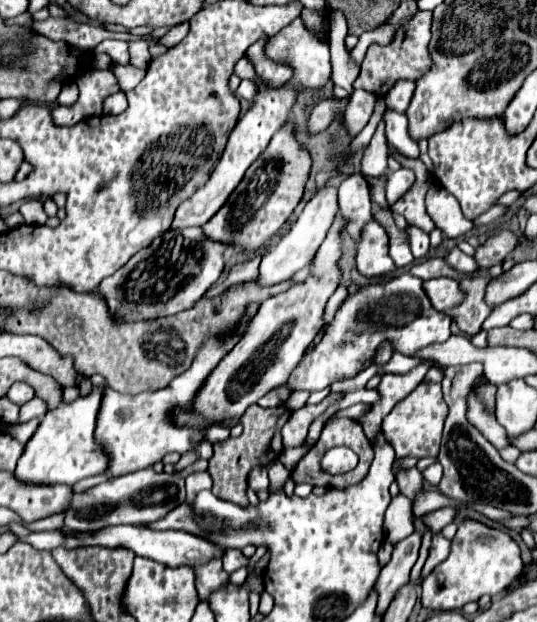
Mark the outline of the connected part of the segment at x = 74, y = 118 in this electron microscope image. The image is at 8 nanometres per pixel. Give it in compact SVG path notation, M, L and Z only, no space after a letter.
M111 69L86 70L76 76L76 84L80 86L80 98L72 106L56 106L54 118L58 124L72 126L80 120L100 116L102 102L106 96L120 92L116 77Z

